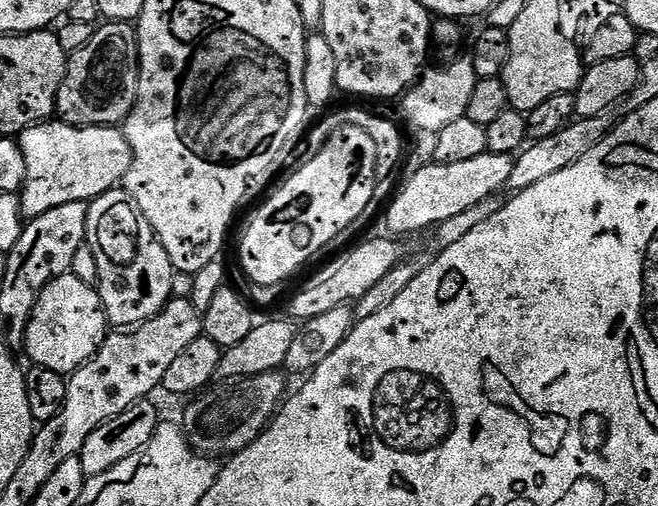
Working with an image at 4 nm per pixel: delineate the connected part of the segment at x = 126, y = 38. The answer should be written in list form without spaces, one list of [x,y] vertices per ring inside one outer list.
[[[101,23],[95,29],[90,38],[90,42],[86,42],[86,46],[82,46],[82,50],[71,53],[68,57],[68,69],[64,75],[62,86],[56,95],[56,110],[55,115],[59,117],[63,123],[75,124],[77,126],[116,126],[127,120],[129,114],[132,113],[132,108],[136,104],[136,95],[138,94],[138,86],[140,85],[140,47],[136,41],[136,29],[132,24],[109,24]]]

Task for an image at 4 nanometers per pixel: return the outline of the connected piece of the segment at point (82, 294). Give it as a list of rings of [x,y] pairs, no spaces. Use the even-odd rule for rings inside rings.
[[[65,274],[51,280],[42,290],[28,320],[23,351],[28,352],[35,366],[71,374],[96,355],[109,328],[99,291],[93,285],[82,282],[82,278]]]

